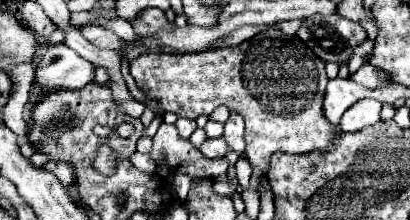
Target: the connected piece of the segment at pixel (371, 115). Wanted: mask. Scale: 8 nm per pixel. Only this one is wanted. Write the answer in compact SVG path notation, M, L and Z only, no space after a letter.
M360 100L354 104L354 108L348 108L340 120L342 132L358 132L366 126L372 126L380 122L380 108L382 104L378 100Z

